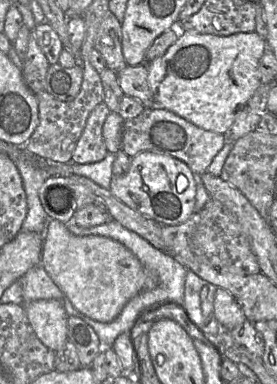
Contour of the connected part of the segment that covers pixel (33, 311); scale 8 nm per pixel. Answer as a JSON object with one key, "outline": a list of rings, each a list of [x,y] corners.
{"outline":[[[56,299],[34,300],[24,305],[36,336],[49,349],[60,350],[67,337],[67,318],[63,302]]]}

